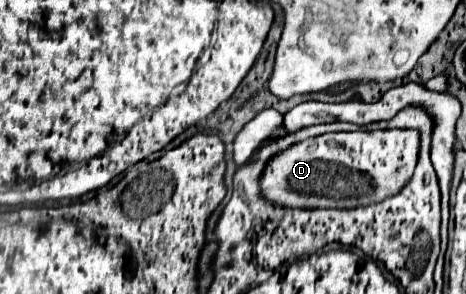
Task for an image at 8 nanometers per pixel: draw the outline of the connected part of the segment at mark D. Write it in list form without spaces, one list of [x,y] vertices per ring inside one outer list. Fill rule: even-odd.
[[[415,130],[333,132],[309,138],[277,154],[261,178],[261,194],[273,204],[291,208],[357,208],[397,194],[411,178],[419,152]],[[345,172],[359,172],[367,180],[349,180]]]

